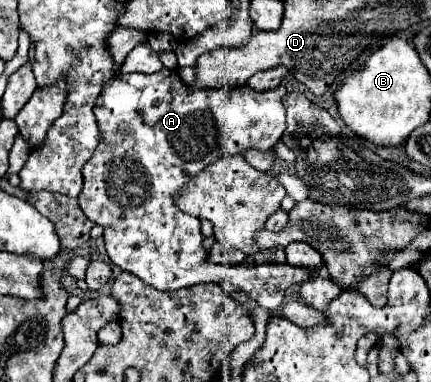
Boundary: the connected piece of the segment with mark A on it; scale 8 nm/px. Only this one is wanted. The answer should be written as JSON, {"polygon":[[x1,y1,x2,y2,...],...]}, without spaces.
{"polygon":[[162,68,160,72,156,74,118,74,114,80,108,80,96,100,96,106,94,106,94,112,96,112,96,120,98,120,98,128,100,128,100,136,102,136,102,142,100,146,96,148,94,156,88,160,88,164,84,166,82,174,84,174,84,188,78,196,78,202,80,202,80,208,84,210,86,218,90,218,94,224,102,226,104,228,104,240,106,240,106,252,110,256,110,260,126,270,126,272,132,272,134,276,138,276,142,282,154,286,156,290,180,290,180,288,190,288,190,286,196,286,196,284,202,284,202,282,230,282,234,288,240,288,244,290,250,298,254,298,258,302,258,306,270,310,270,312,276,312,284,300,284,292,286,288,290,288,292,284,302,284,306,282,316,270,308,270,308,268,298,268,298,266,290,266,290,264,260,264,260,266,226,266,226,264,210,264,208,262,208,252,204,248,204,236,202,236,202,230,200,230,200,220,194,218,194,216,188,216,186,212,182,212,176,204,174,204,174,196,178,196,182,192,182,188,196,176,202,172,202,168,210,166,212,162,216,162,218,158,222,158,224,154,242,154,250,148,254,150,260,150,260,152,270,152,276,142,282,138,284,130,286,130,286,110,282,106,282,98,286,94,286,88,284,86,278,86,274,90,266,90,266,92,254,92,250,86,238,86,238,88,194,88,192,92,186,88,186,84,182,82,182,78,178,76,176,70,168,70,168,68]]}

